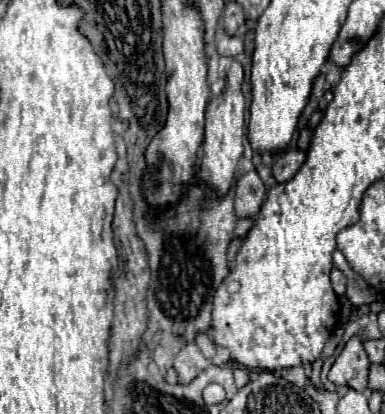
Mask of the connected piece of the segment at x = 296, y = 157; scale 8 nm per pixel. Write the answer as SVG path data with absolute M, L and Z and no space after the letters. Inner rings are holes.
M297 147L295 149L287 149L285 153L275 157L273 177L277 179L277 183L285 183L299 171L299 167L303 163L305 163L305 153L301 149L297 149Z

